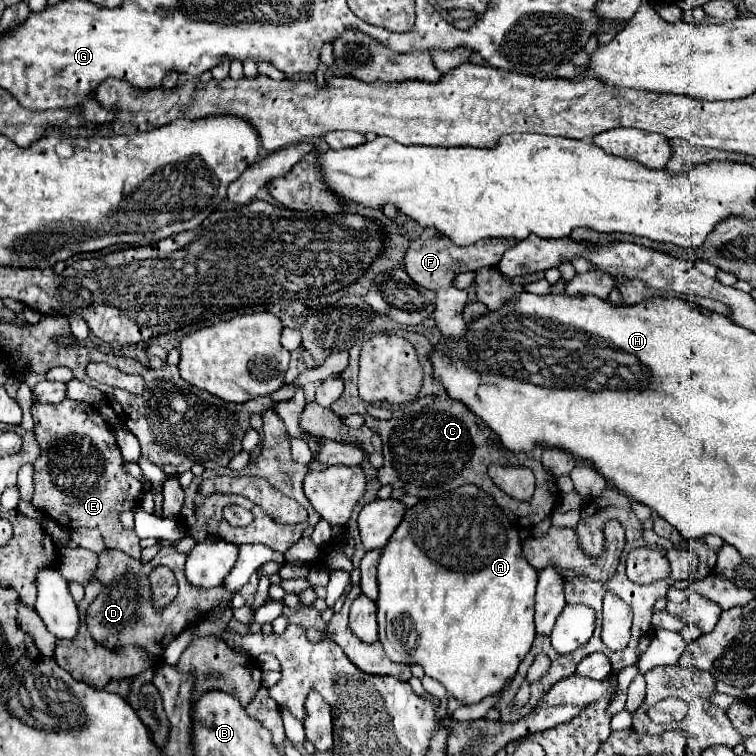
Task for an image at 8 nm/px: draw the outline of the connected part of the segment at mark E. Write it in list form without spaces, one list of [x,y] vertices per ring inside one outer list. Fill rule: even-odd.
[[[73,400],[35,404],[31,414],[35,422],[33,432],[43,448],[35,462],[33,506],[43,508],[41,512],[65,530],[99,528],[107,548],[141,558],[139,538],[131,530],[123,530],[117,520],[119,512],[137,506],[141,482],[125,470],[123,456],[115,442],[115,432],[109,424],[91,404]]]

